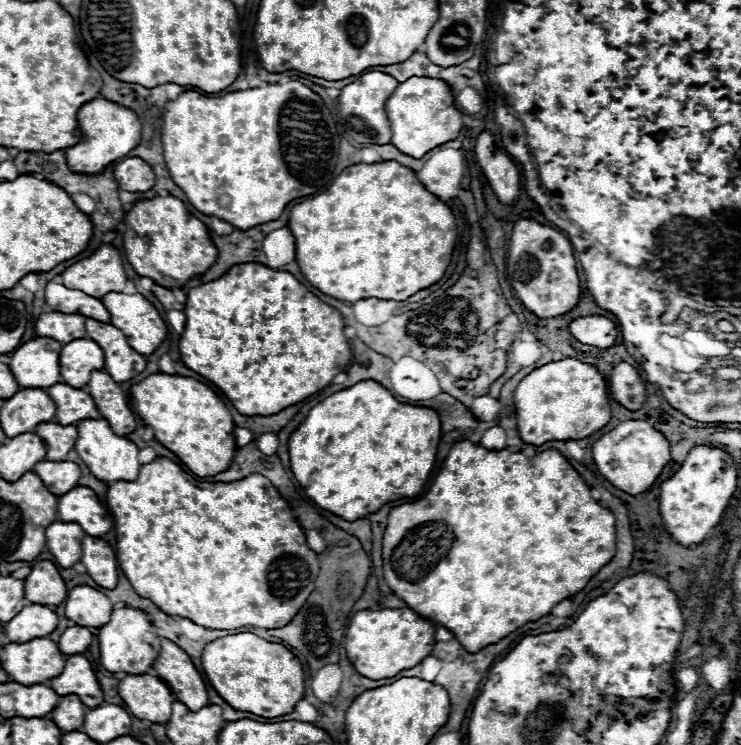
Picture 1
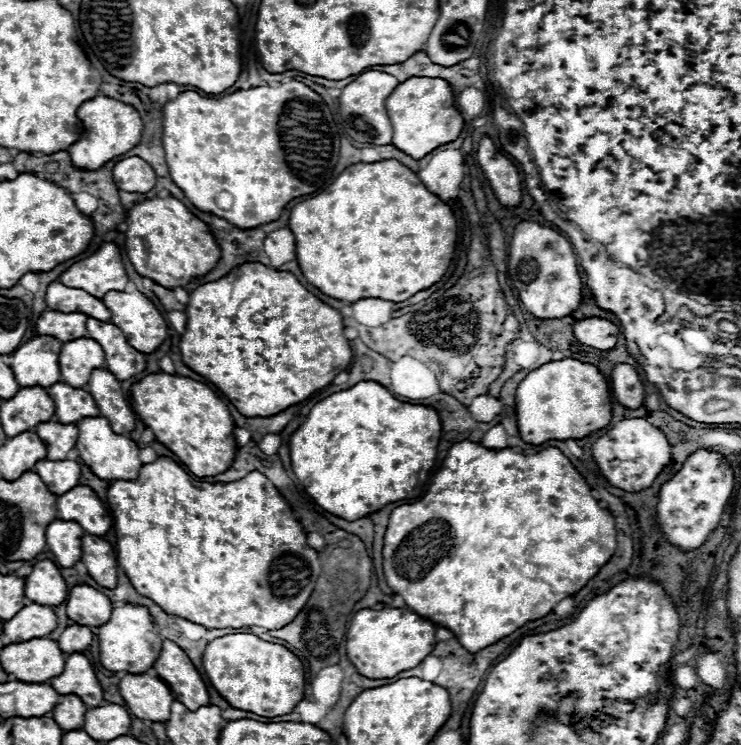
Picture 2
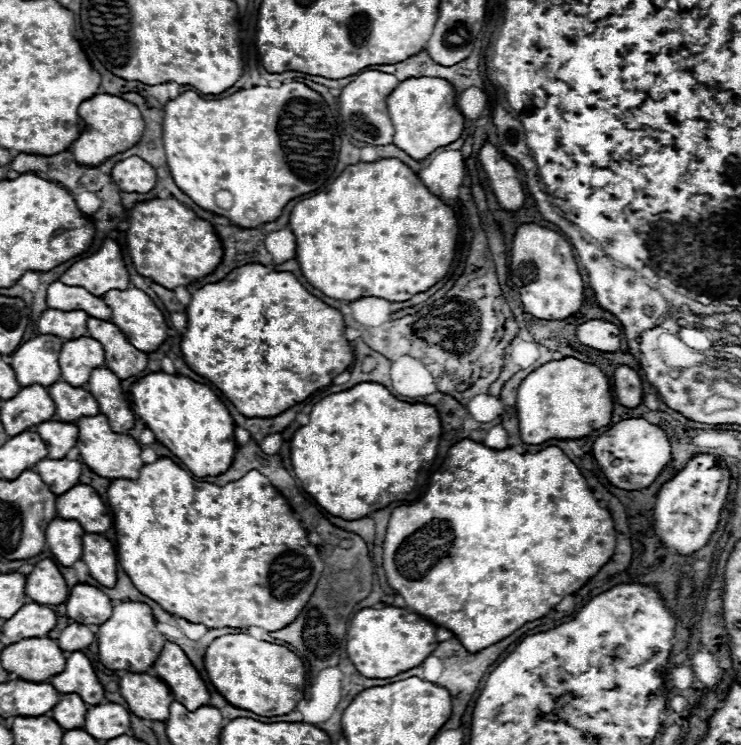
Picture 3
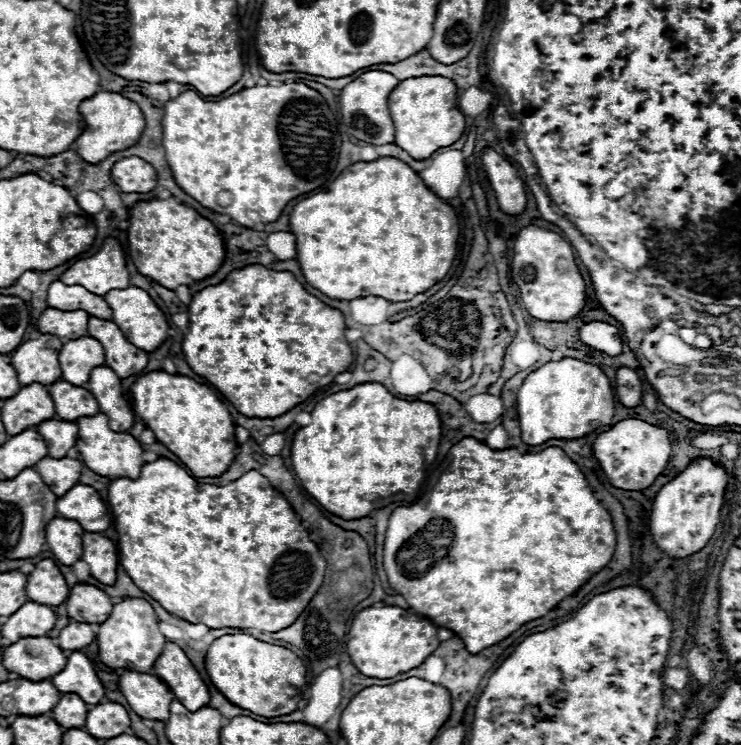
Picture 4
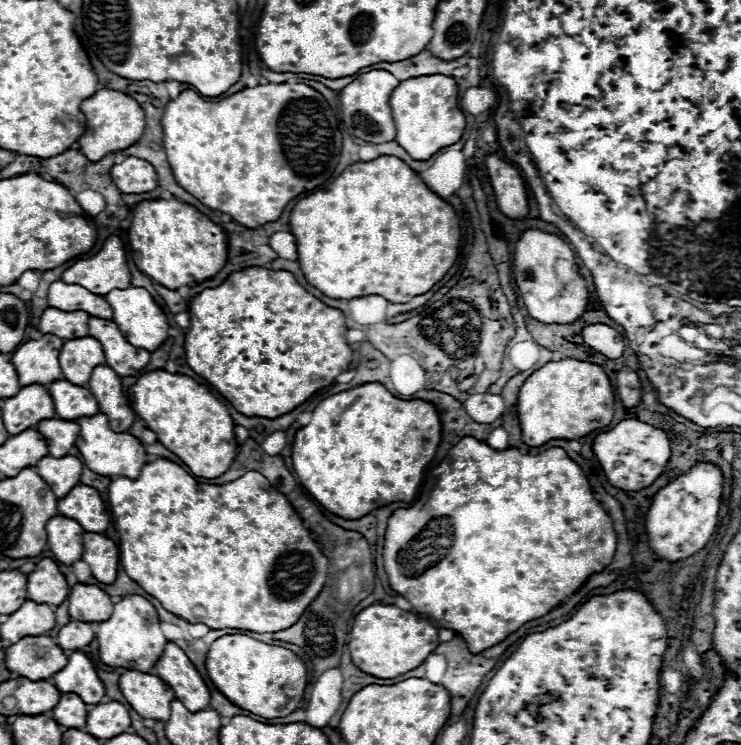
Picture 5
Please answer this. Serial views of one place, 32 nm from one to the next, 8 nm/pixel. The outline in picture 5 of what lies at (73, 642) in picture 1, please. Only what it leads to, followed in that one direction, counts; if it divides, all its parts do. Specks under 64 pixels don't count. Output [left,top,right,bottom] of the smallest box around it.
[56,620,94,650]

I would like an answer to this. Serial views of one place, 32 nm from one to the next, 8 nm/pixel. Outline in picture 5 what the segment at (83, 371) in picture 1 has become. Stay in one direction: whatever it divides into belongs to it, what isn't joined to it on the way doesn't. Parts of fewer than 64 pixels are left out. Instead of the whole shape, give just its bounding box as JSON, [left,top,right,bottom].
[60,336,104,386]

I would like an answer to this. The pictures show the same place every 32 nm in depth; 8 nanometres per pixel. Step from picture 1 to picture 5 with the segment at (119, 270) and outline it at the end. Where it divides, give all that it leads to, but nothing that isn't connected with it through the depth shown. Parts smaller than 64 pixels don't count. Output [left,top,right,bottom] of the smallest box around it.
[62,236,130,296]

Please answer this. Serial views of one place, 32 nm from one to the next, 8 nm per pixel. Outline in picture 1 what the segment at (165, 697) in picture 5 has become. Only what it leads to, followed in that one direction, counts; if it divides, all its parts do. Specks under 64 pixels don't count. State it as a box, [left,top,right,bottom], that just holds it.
[118,674,172,724]

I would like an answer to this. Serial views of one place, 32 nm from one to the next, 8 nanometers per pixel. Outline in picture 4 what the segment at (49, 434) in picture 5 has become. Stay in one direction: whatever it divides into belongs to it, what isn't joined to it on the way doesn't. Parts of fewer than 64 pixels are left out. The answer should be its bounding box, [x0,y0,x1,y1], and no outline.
[36,420,78,458]

